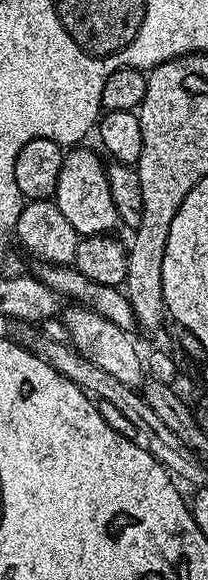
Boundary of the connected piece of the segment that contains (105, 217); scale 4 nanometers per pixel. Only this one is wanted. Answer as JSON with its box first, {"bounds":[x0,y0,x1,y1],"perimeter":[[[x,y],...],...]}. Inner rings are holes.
{"bounds":[53,148,120,238],"perimeter":[[[82,148],[71,149],[74,151],[63,157],[53,201],[57,202],[68,224],[72,224],[82,238],[93,238],[95,234],[109,235],[114,229],[119,229],[120,223],[112,204],[112,192],[108,188],[106,166],[92,151],[78,149]]]}

